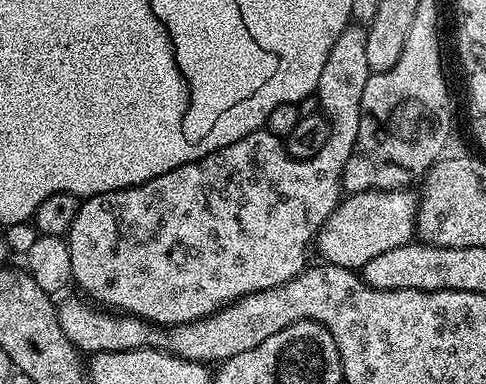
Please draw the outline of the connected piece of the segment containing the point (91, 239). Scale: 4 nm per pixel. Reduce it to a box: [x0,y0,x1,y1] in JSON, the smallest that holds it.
[66,129,355,328]

